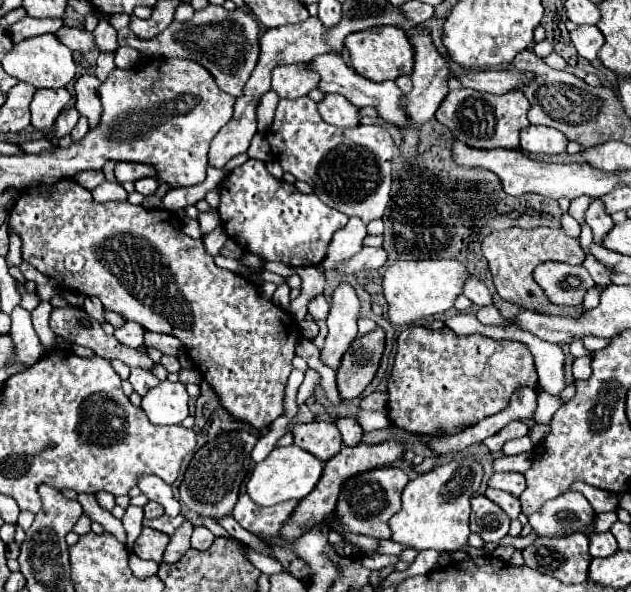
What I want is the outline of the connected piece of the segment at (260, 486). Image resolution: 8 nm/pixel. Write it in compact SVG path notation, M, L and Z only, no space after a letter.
M294 444L286 448L274 448L268 458L264 458L252 468L250 478L246 482L246 492L258 506L274 506L286 500L302 500L320 480L322 468L324 466L316 456Z

